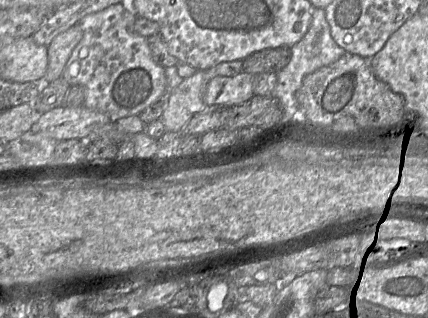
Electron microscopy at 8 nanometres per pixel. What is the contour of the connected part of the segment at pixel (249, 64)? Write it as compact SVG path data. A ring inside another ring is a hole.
M289 47L267 48L245 58L243 60L243 71L252 75L276 73L283 69L290 59Z

